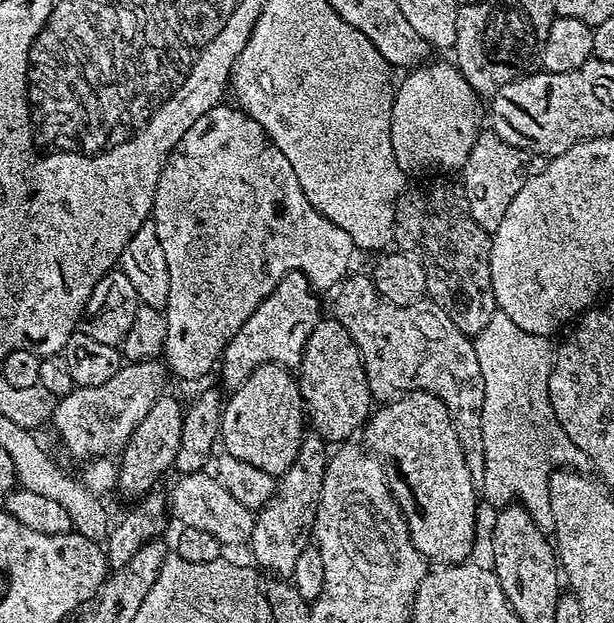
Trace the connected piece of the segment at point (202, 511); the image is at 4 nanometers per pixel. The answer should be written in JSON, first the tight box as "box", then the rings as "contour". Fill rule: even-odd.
{"box":[169,471,255,545],"contour":[[[210,471],[189,472],[178,477],[179,481],[169,491],[169,512],[172,517],[180,520],[183,528],[196,528],[213,534],[220,544],[246,545],[253,534],[255,512],[241,506],[225,486]]]}

